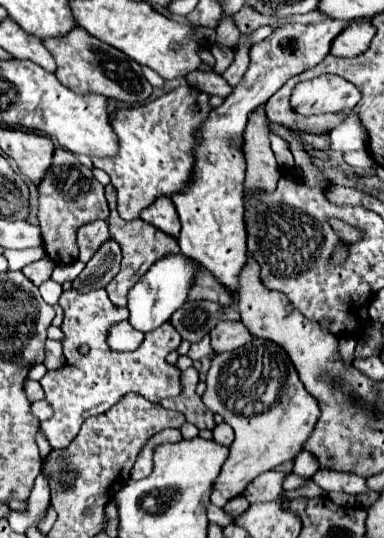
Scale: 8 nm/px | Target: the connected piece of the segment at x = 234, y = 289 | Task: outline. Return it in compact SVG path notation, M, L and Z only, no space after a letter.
M326 19L322 23L312 23L312 25L282 25L276 29L268 39L256 43L250 49L250 65L248 71L244 73L242 81L234 87L234 93L226 97L224 105L216 107L210 111L208 119L200 127L198 135L202 135L200 145L196 147L196 167L194 167L194 181L190 189L184 189L184 193L178 193L172 197L176 211L182 221L182 233L180 233L180 249L182 253L212 273L218 283L222 283L230 293L234 293L234 301L238 299L238 289L240 289L240 273L246 265L246 229L244 229L244 219L242 219L242 191L244 191L244 171L246 171L246 161L244 153L240 151L242 143L242 133L248 123L248 115L256 111L260 105L264 105L290 77L316 67L332 47L332 41L348 27L348 21L332 21Z

